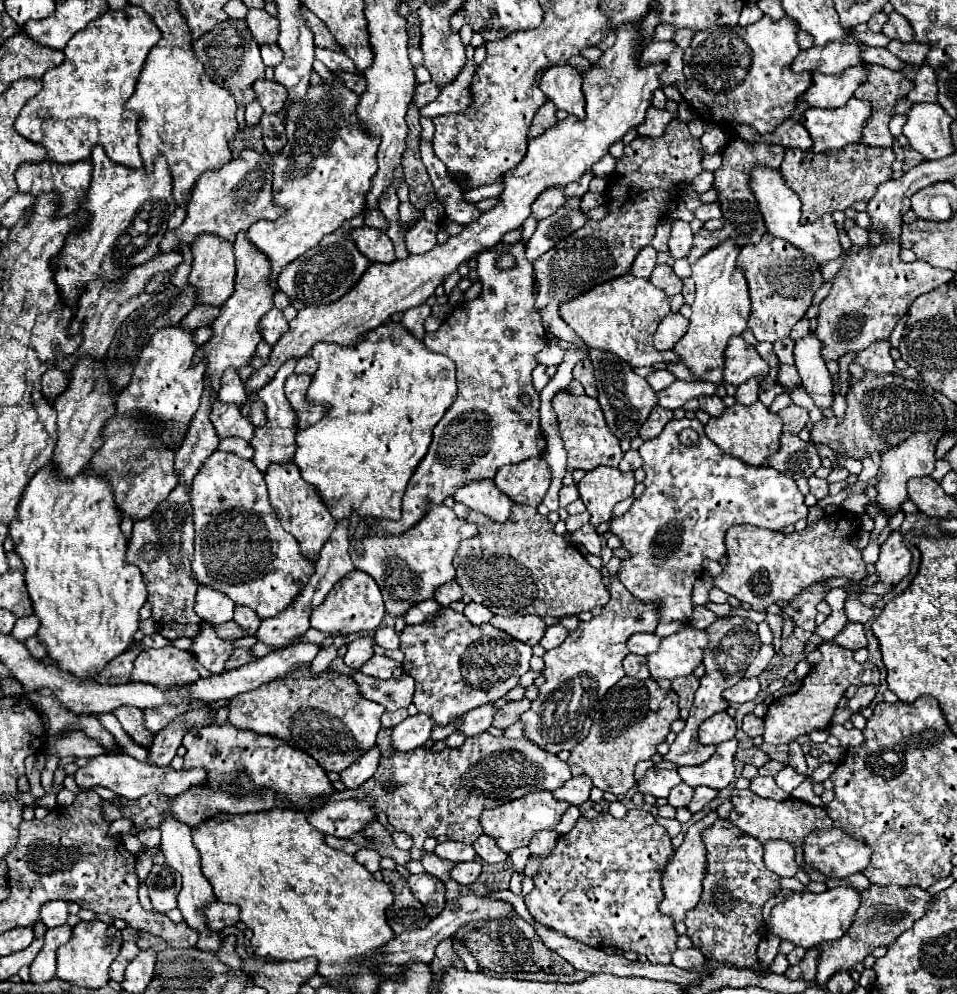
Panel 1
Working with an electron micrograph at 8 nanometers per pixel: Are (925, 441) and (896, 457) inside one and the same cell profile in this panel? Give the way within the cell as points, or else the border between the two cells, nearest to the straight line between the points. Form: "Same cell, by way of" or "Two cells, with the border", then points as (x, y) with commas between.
Same cell, by way of (913, 451)

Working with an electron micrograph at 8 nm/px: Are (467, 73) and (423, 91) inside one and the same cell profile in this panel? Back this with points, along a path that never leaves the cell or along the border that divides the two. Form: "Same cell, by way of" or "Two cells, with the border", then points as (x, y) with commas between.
Two cells, with the border (420, 109), (425, 107), (425, 104), (435, 100), (441, 93), (442, 87)

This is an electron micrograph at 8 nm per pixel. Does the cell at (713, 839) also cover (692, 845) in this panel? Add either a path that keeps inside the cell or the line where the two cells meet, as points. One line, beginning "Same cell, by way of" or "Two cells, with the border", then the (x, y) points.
Two cells, with the border (684, 921), (686, 913), (697, 907), (702, 892), (707, 849), (703, 844), (701, 832), (705, 828), (712, 826), (714, 821), (718, 819)

